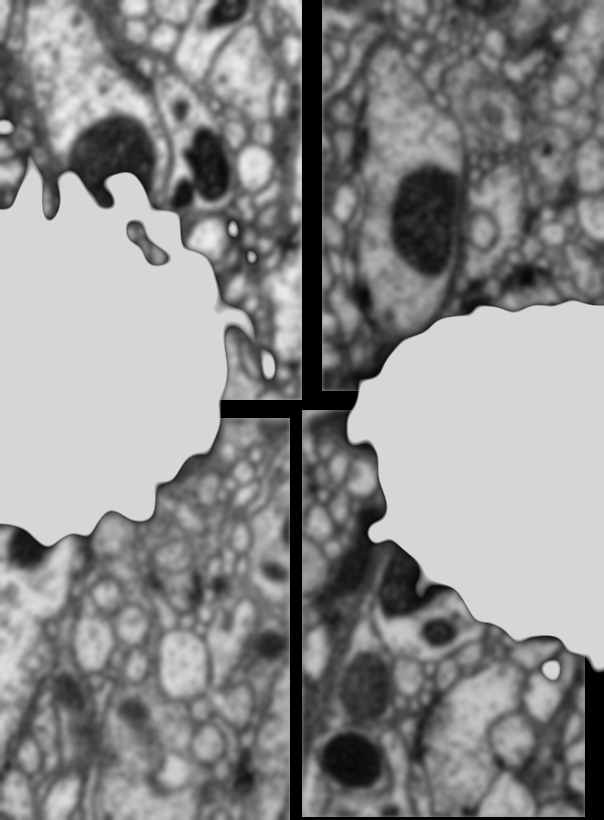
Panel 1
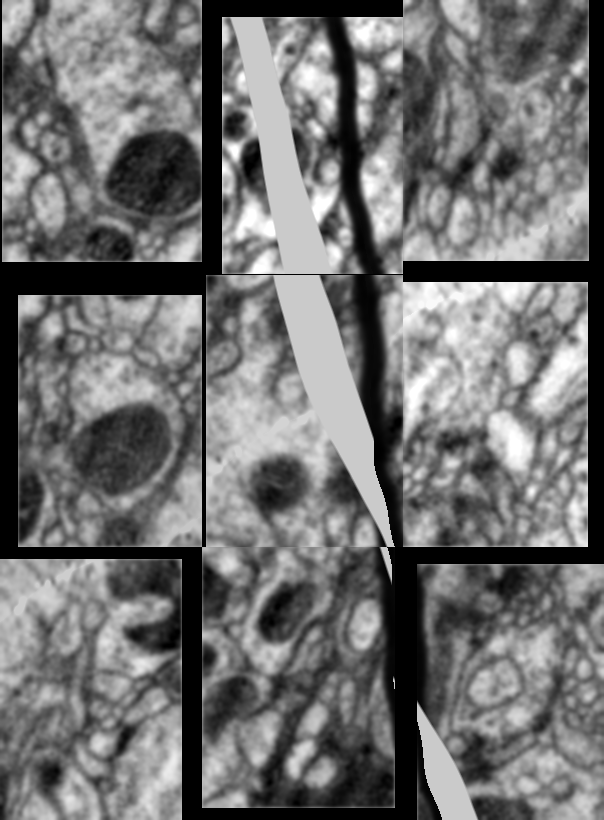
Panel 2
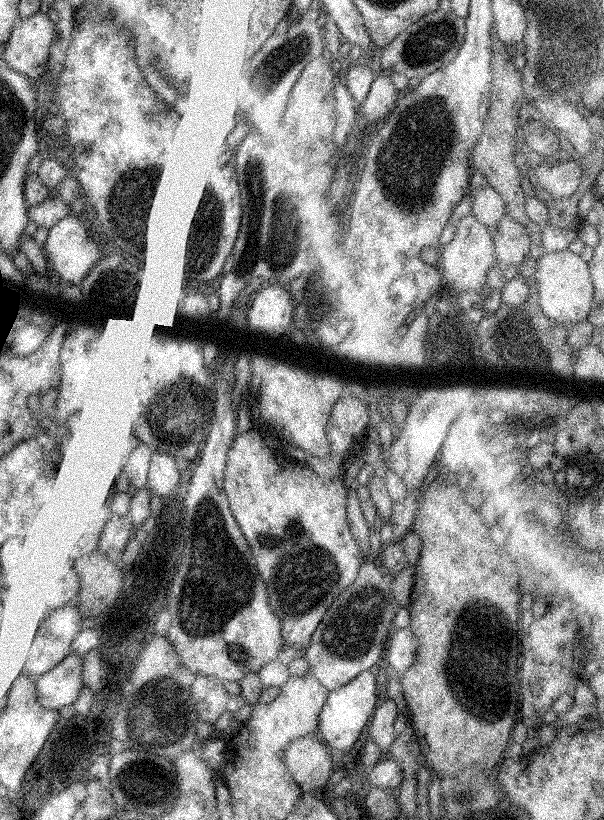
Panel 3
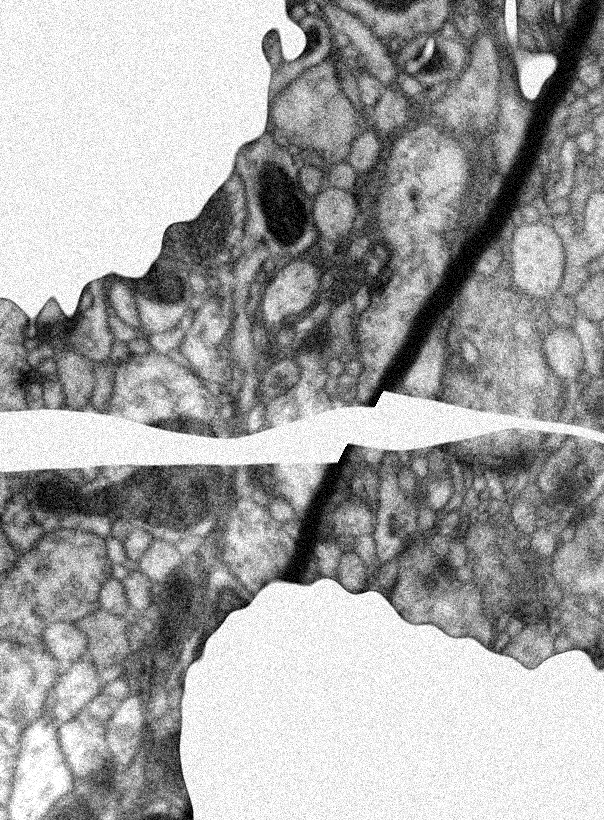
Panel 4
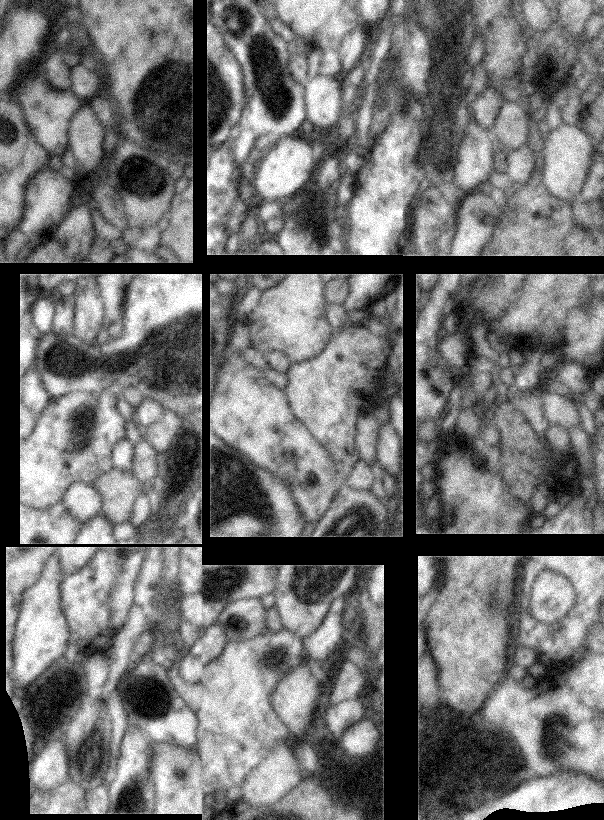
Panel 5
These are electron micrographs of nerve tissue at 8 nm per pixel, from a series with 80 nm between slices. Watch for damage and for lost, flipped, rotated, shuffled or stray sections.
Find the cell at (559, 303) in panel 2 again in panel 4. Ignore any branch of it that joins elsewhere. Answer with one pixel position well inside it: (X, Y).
(593, 302)

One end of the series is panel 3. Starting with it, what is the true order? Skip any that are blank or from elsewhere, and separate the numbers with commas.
3, 1, 4, 5, 2

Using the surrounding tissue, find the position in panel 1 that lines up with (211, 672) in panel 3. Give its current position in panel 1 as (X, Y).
(408, 653)

